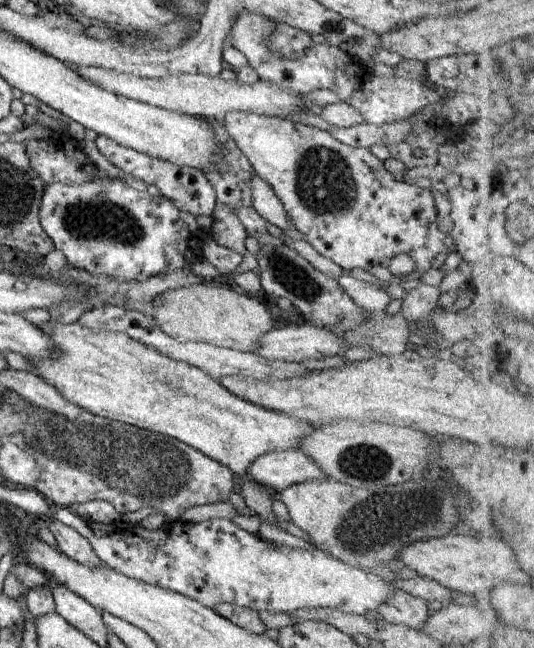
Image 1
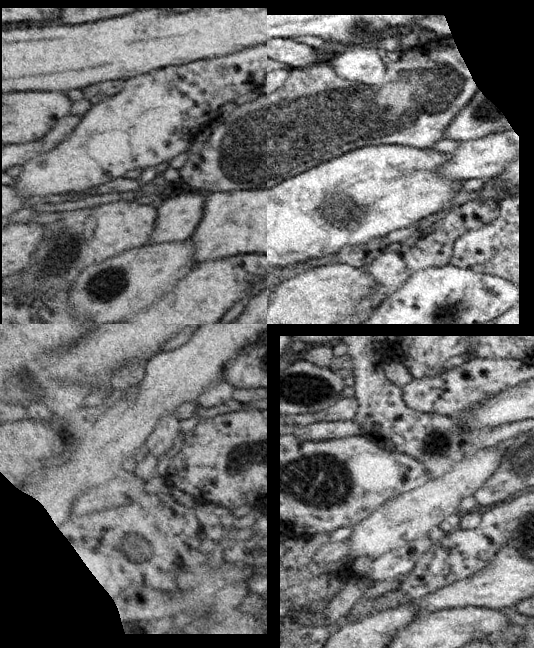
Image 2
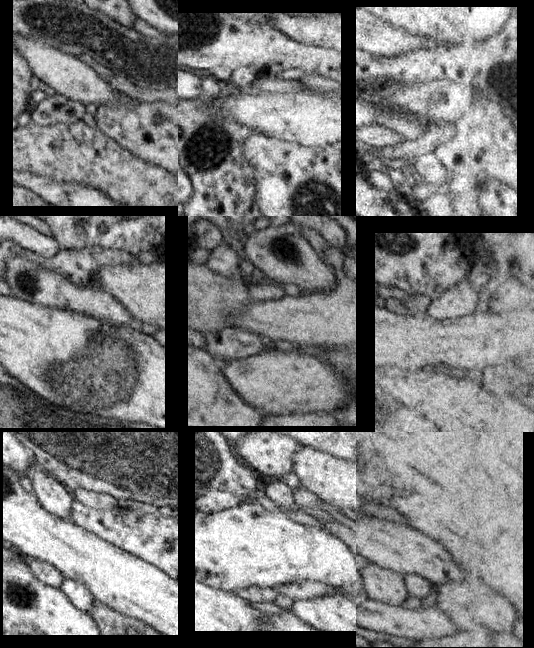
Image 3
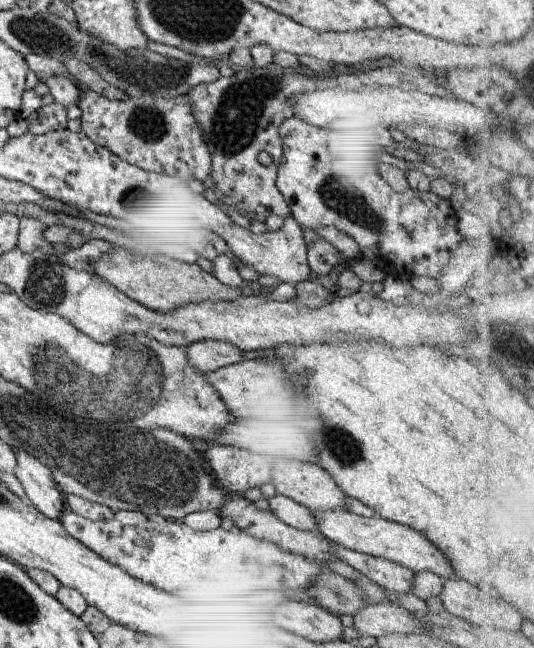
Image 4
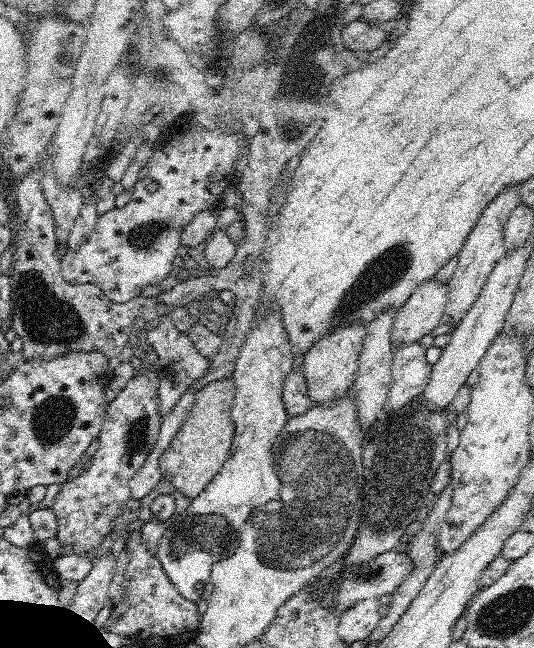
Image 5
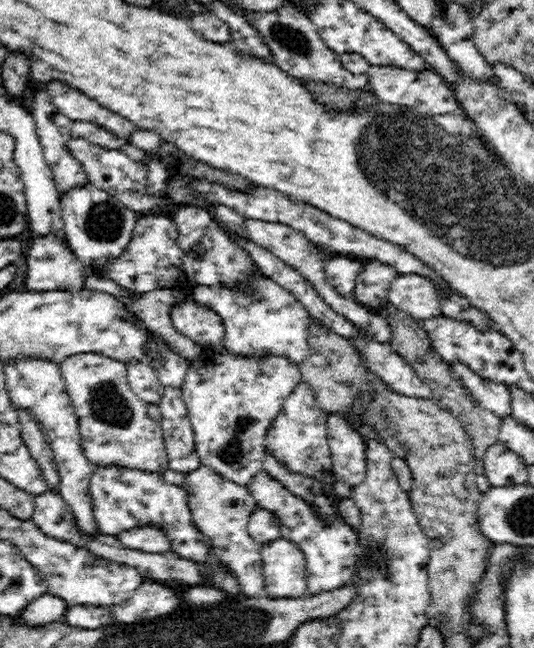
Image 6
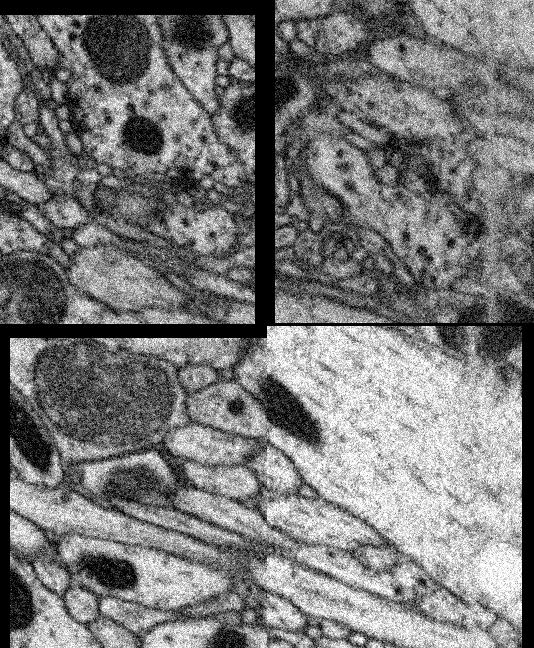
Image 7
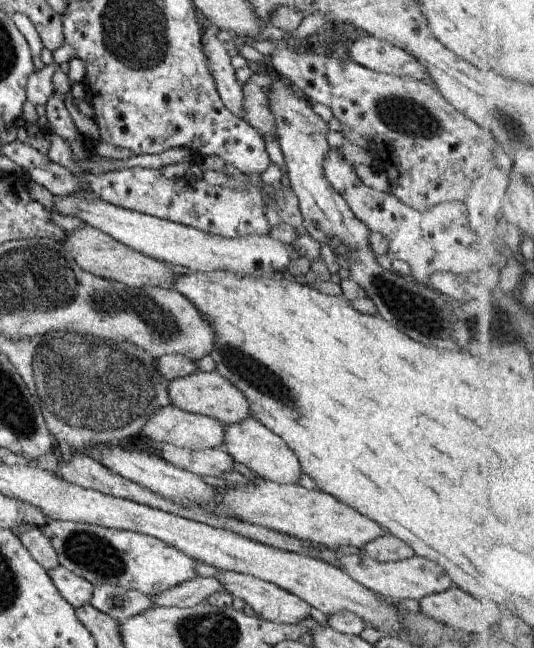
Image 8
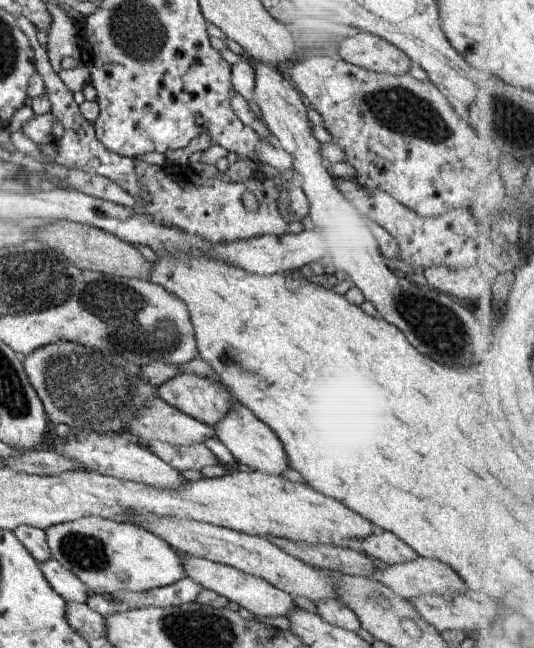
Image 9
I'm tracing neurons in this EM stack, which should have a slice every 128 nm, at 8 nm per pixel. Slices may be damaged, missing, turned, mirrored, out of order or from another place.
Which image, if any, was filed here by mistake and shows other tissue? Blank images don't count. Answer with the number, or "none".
6

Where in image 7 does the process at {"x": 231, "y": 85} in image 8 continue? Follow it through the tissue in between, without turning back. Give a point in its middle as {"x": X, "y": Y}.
{"x": 192, "y": 35}

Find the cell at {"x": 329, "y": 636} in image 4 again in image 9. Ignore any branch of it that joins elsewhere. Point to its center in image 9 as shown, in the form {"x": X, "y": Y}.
{"x": 250, "y": 592}

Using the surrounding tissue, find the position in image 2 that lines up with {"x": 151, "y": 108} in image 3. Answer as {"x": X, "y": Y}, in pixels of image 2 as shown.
{"x": 508, "y": 414}

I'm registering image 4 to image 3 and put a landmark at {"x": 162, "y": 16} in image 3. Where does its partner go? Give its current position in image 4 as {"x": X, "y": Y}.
{"x": 150, "y": 26}

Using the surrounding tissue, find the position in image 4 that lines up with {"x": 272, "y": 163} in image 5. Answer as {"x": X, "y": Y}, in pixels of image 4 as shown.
{"x": 428, "y": 313}

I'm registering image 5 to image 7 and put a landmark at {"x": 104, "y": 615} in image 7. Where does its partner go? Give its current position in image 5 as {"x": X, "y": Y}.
{"x": 526, "y": 522}

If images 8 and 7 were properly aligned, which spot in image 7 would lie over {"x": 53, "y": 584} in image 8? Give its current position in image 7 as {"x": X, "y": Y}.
{"x": 62, "y": 598}

